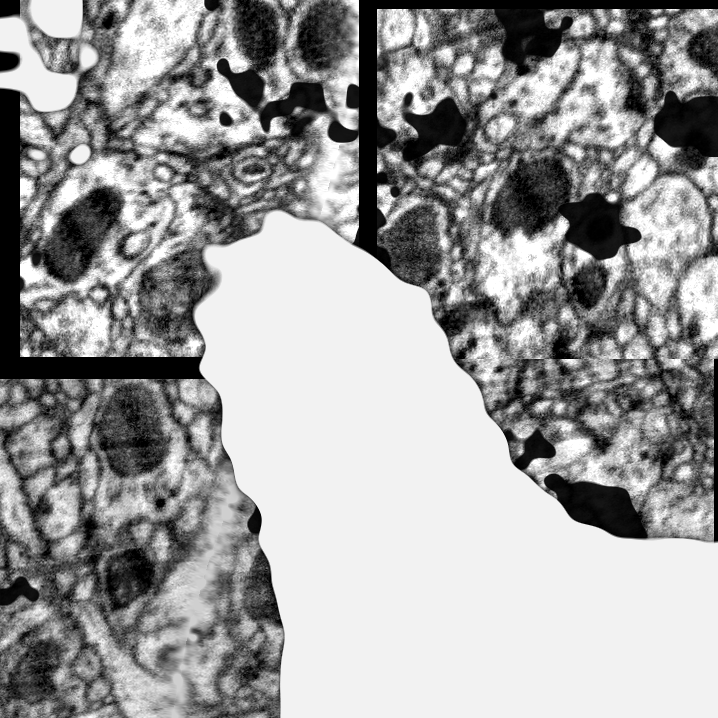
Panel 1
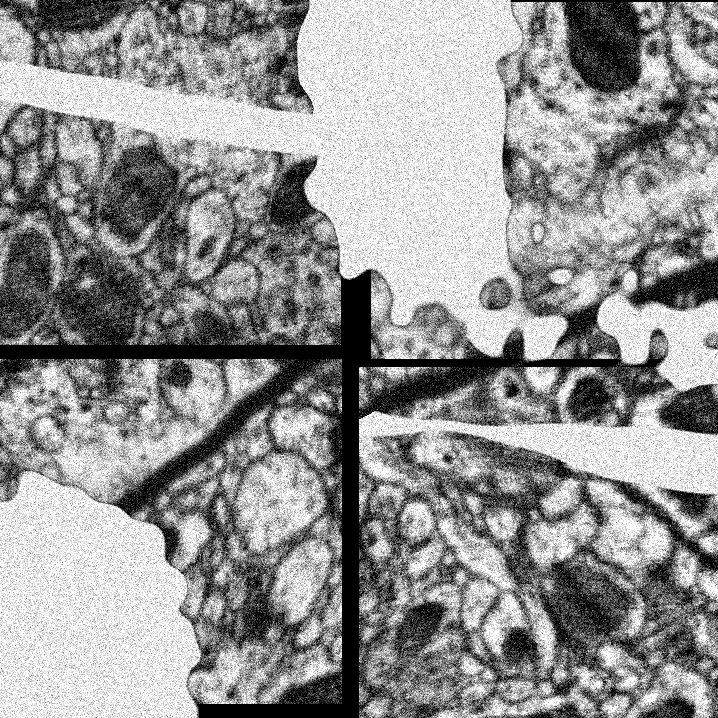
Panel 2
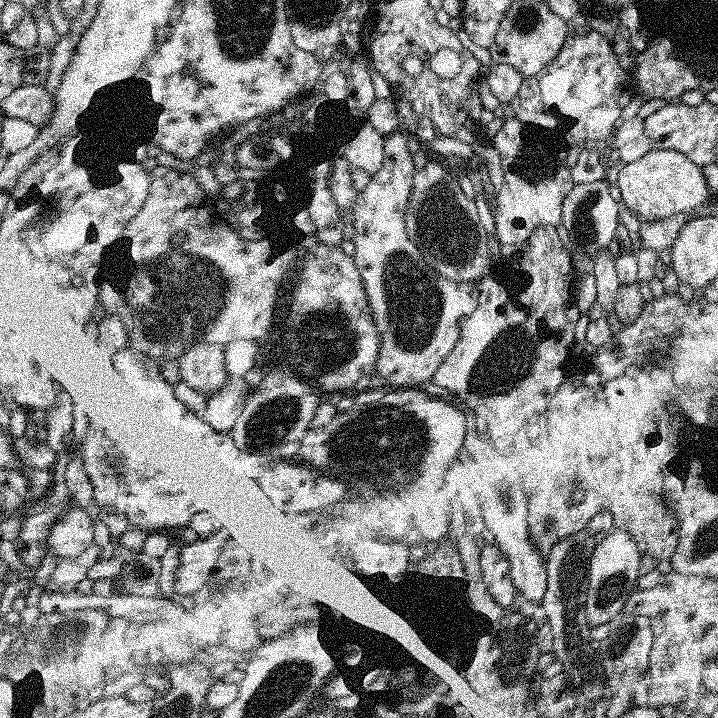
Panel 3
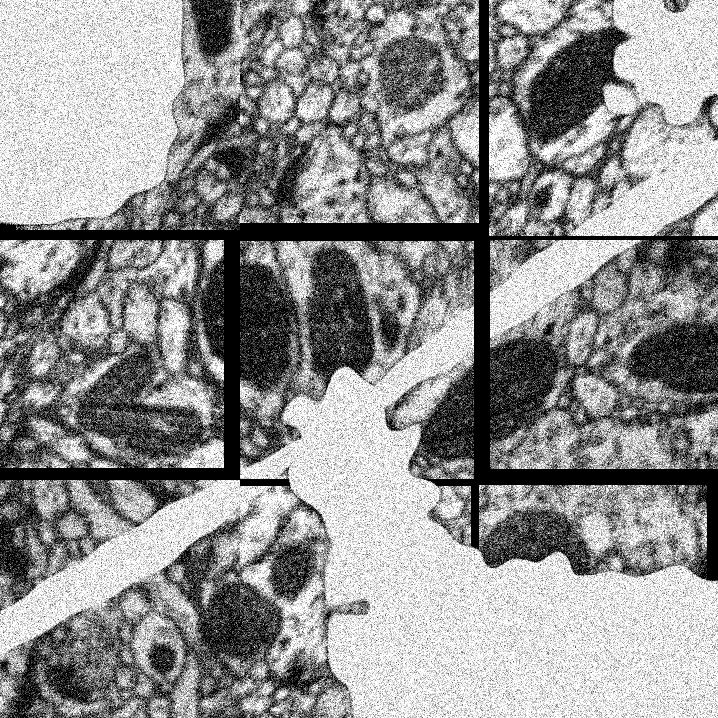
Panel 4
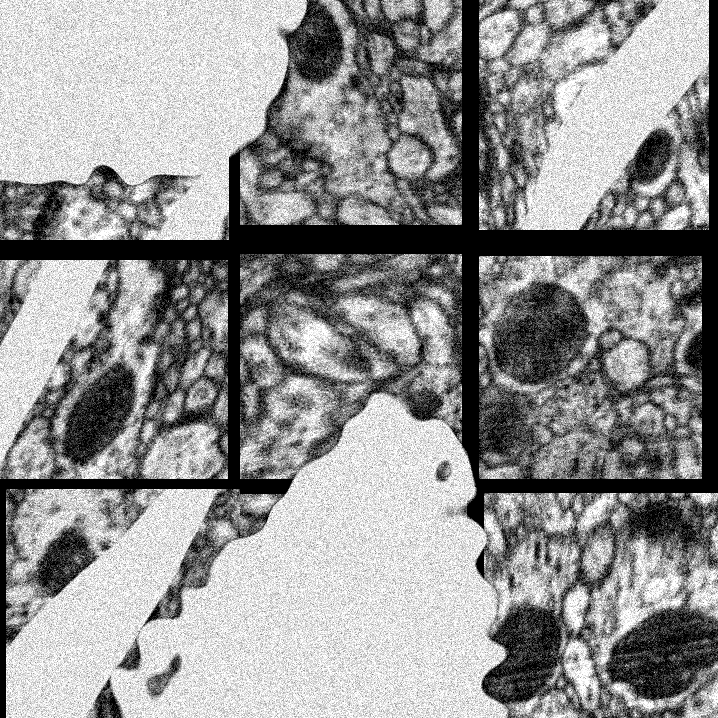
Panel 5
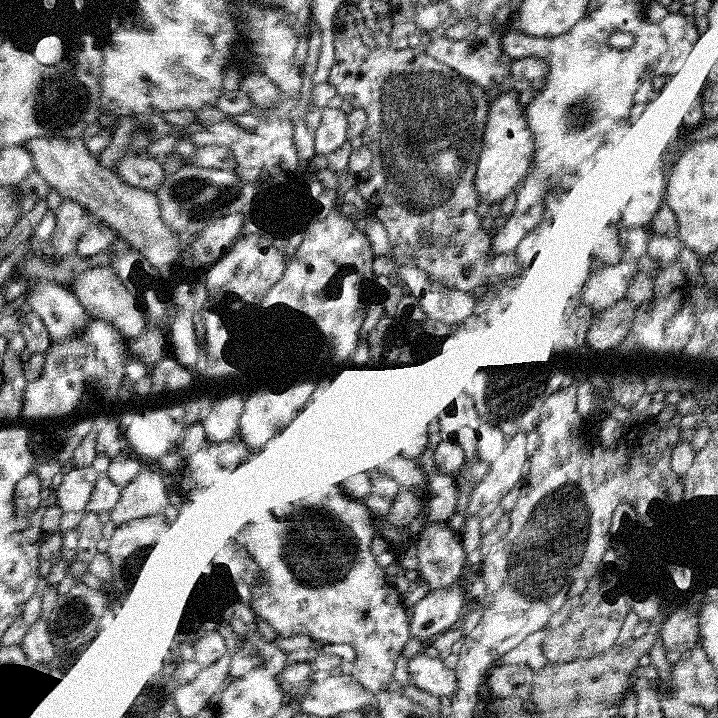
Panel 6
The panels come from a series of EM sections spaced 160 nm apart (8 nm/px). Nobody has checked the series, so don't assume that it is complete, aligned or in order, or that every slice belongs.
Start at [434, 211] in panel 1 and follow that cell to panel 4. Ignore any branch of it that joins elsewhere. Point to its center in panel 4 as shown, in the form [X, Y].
[403, 211]

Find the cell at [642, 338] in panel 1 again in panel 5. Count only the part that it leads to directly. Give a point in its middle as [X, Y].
[596, 557]

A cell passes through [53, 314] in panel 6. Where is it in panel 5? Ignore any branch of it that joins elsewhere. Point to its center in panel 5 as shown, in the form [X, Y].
[301, 339]

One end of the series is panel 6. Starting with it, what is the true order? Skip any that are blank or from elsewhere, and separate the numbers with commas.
6, 5, 4, 2, 3, 1

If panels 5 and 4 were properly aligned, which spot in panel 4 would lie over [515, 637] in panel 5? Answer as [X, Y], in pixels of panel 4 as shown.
[503, 378]

